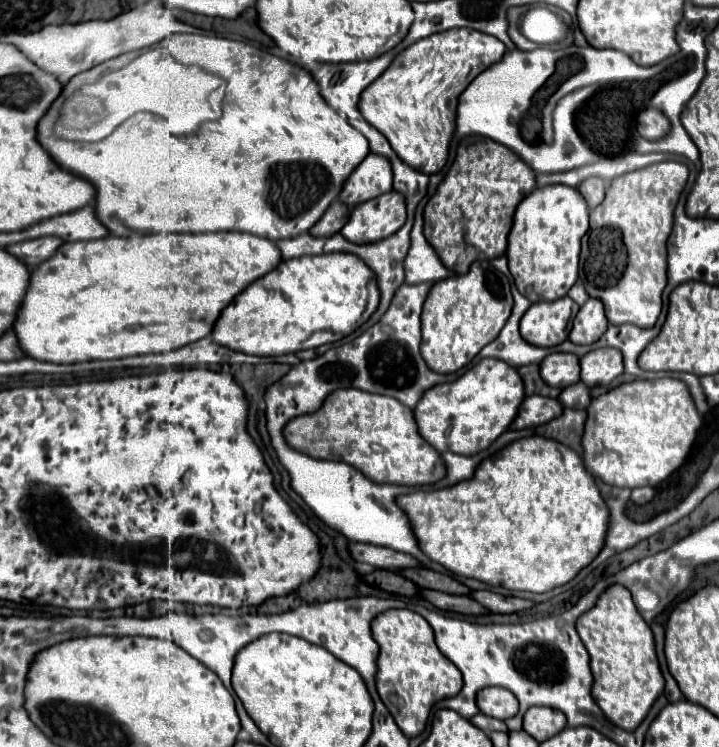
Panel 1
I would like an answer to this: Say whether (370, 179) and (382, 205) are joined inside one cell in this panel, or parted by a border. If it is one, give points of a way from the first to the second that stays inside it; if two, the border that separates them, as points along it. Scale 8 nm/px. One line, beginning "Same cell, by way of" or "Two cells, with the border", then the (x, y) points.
Two cells, with the border (351, 208), (354, 208), (357, 204), (377, 198), (377, 196), (382, 196), (393, 189)

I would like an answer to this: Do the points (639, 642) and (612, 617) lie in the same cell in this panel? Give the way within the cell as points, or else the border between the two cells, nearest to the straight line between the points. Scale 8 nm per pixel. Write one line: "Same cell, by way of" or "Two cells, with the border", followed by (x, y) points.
Same cell, by way of (613, 617)

